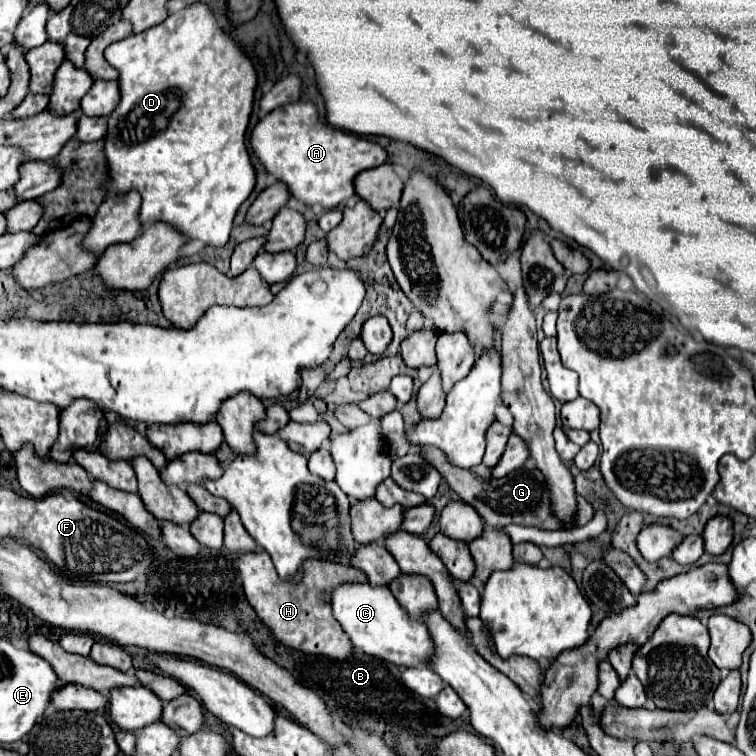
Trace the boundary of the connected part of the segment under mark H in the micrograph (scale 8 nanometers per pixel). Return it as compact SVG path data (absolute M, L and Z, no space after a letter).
M266 550L240 554L236 566L240 572L242 588L248 602L256 610L258 618L274 632L274 636L280 642L284 642L290 648L302 650L306 654L322 654L322 656L340 658L340 660L350 656L352 644L350 644L350 638L344 634L342 626L338 624L338 620L332 616L330 592L342 582L364 582L366 574L346 564L308 558L304 560L302 580L296 584L288 584L286 580L276 576L274 564L272 560L268 560Z

